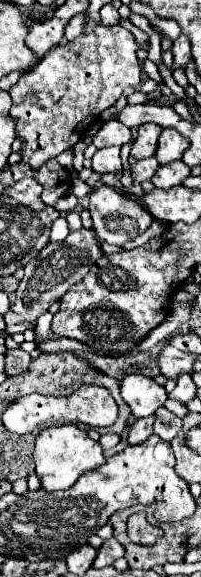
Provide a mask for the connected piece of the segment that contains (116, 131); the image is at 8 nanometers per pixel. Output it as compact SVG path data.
M107 120L103 126L97 130L93 136L93 144L97 148L107 148L107 146L123 146L131 142L131 130L125 124L119 124L119 120Z

